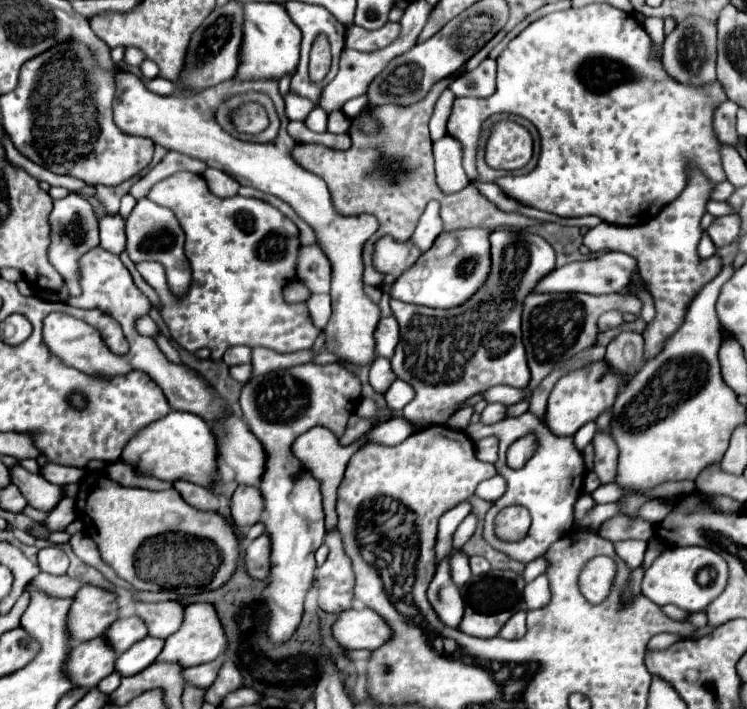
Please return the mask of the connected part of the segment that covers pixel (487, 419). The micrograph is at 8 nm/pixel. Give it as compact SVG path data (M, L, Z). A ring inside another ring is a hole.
M488 404L484 408L484 412L480 414L480 422L482 424L496 424L504 418L504 412L506 412L504 404Z

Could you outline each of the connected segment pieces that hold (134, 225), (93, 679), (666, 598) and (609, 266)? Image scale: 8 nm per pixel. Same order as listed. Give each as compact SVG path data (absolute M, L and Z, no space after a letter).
M142 198L126 220L126 252L134 264L160 262L166 270L170 292L176 298L186 296L192 282L192 270L182 248L184 248L184 234L176 216L168 208L152 204L148 198Z
M102 636L88 642L80 642L68 650L64 672L68 674L72 684L96 688L102 678L114 672L116 656L118 654L106 644Z
M676 546L664 550L652 566L646 570L642 580L642 594L654 604L674 604L686 612L700 612L720 596L728 584L728 564L726 560L710 548L702 546Z
M608 251L601 256L586 260L586 262L570 262L562 268L554 268L550 274L546 274L534 288L538 294L548 292L586 292L586 294L614 294L628 286L632 272L636 270L636 260L626 253Z

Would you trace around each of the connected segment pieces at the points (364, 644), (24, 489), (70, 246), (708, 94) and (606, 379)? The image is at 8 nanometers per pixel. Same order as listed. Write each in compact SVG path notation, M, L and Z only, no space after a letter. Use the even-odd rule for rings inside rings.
M370 608L344 610L332 624L332 636L342 648L374 650L390 638L390 628Z
M20 464L10 470L10 476L12 476L12 482L24 494L26 502L36 510L52 512L64 498L64 494L58 494L58 486L50 484L40 474L32 474L32 472L24 470Z
M68 194L62 200L54 200L54 210L50 212L50 246L48 246L48 260L58 270L58 274L64 278L66 288L70 296L80 296L80 266L78 260L88 250L96 248L100 244L98 236L98 218L94 214L92 204L82 194Z
M610 4L552 12L518 34L496 62L496 92L484 100L456 98L448 120L448 134L462 144L464 170L470 180L478 178L474 154L482 120L498 112L528 118L540 132L542 152L538 166L530 174L498 178L496 184L520 204L562 218L594 214L618 226L640 226L680 196L688 186L688 168L699 168L710 184L726 180L718 154L720 142L712 130L714 108L726 100L722 86L714 82L694 88L668 78L660 60L652 58L650 38L632 14Z
M596 360L586 364L584 368L572 370L564 374L556 386L550 392L548 398L548 410L546 410L546 422L552 432L558 436L574 436L578 428L582 428L586 422L596 420L600 414L608 412L614 404L616 394L620 392L624 384L624 376L618 372L612 372L606 360Z

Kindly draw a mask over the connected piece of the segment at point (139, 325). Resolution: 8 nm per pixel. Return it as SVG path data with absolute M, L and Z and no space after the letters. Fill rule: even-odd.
M140 316L140 318L136 320L136 330L138 330L140 334L154 336L154 334L158 332L158 326L156 326L156 322L154 322L150 316Z

